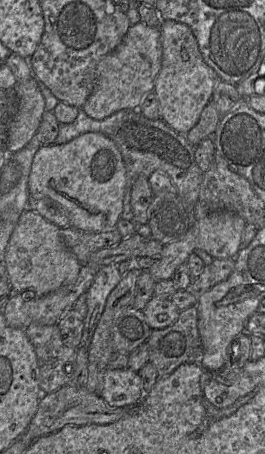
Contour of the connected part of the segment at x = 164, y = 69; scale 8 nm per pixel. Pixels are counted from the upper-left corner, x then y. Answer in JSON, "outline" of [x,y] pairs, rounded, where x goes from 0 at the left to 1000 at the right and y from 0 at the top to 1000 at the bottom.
{"outline":[[[619,44],[604,57],[611,141],[577,205],[604,229],[604,260],[649,284],[706,295],[751,267],[770,236],[800,220],[804,198],[834,176],[774,134],[721,62],[657,44]]]}

